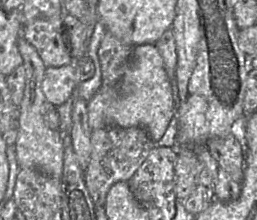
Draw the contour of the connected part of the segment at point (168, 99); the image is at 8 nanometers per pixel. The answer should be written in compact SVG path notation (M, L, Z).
M154 44L135 46L118 87L101 87L88 102L91 130L109 127L141 127L155 143L175 115L172 85L163 59Z

